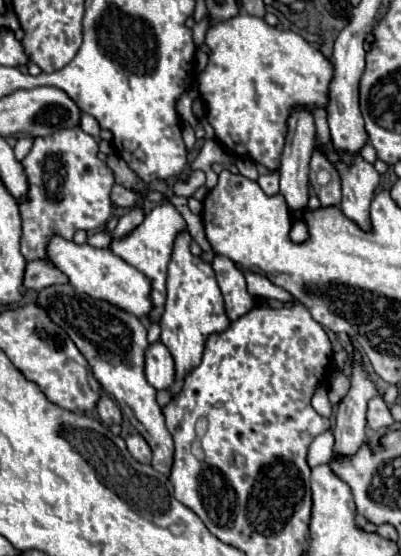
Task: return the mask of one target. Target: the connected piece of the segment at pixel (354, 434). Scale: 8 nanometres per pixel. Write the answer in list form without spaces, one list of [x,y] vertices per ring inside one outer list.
[[[355,354],[355,364],[353,364],[353,374],[351,374],[351,390],[347,396],[341,400],[339,410],[337,410],[337,424],[333,430],[335,436],[335,446],[333,446],[333,456],[335,454],[355,454],[359,446],[363,446],[367,434],[365,434],[365,412],[367,412],[367,402],[377,396],[375,384],[369,380],[361,354]]]

